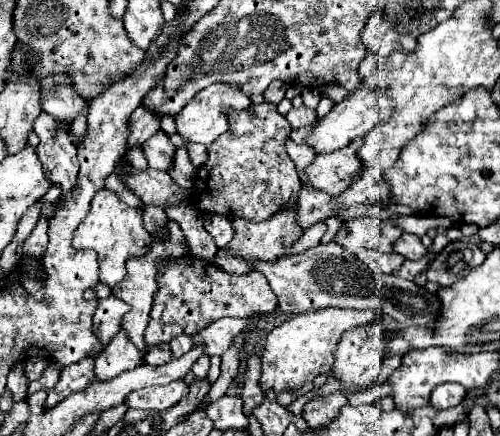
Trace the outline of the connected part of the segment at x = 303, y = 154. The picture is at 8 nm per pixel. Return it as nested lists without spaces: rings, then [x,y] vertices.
[[[289,138],[289,144],[287,144],[287,152],[289,152],[289,156],[293,158],[293,162],[295,162],[295,166],[297,166],[299,174],[301,174],[301,178],[303,178],[303,172],[305,172],[305,168],[313,162],[315,154],[309,152],[307,146],[301,146],[301,144],[293,142],[291,138]]]

